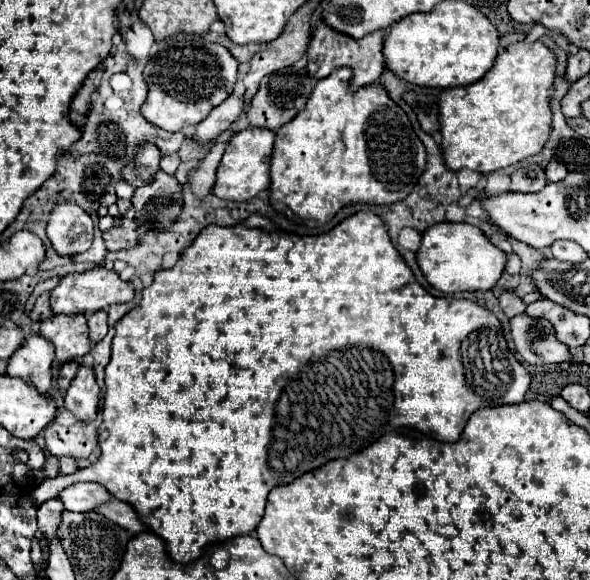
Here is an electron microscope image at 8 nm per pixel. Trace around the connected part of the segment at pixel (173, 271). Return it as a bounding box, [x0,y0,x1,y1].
[32,212,530,564]

